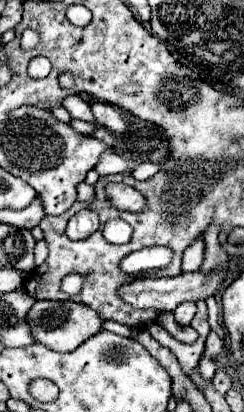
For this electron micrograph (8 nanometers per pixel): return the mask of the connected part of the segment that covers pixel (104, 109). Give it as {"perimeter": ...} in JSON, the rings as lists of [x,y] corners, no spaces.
{"perimeter":[[[93,102],[93,114],[95,114],[95,120],[105,126],[109,132],[119,132],[119,134],[125,134],[129,132],[129,124],[123,120],[123,116],[119,114],[119,110],[111,104],[103,104],[103,102]]]}

